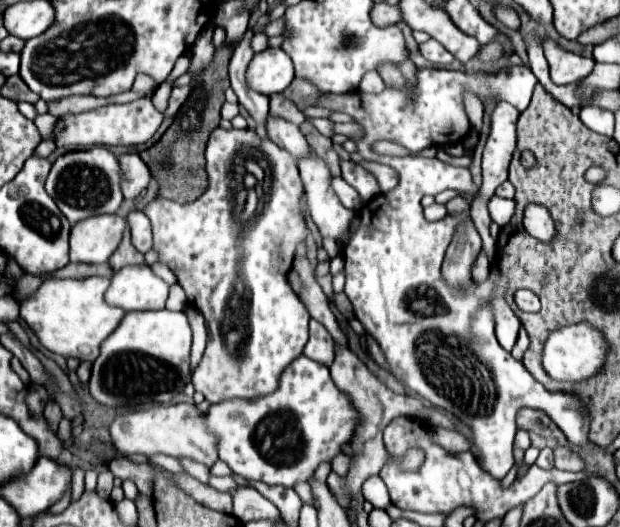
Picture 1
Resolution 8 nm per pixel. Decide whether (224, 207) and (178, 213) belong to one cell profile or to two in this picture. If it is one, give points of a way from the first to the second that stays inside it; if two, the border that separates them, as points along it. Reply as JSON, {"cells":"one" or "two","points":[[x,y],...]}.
{"cells":"one","points":[[201,210]]}

